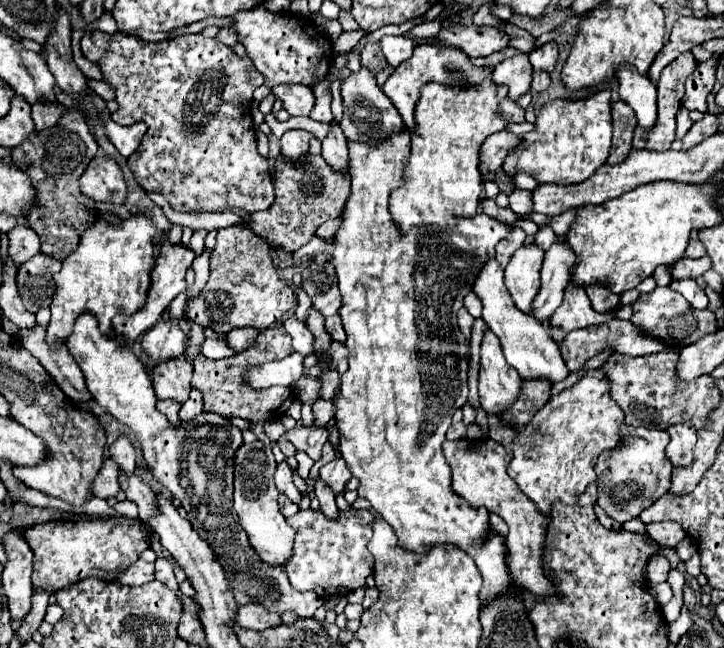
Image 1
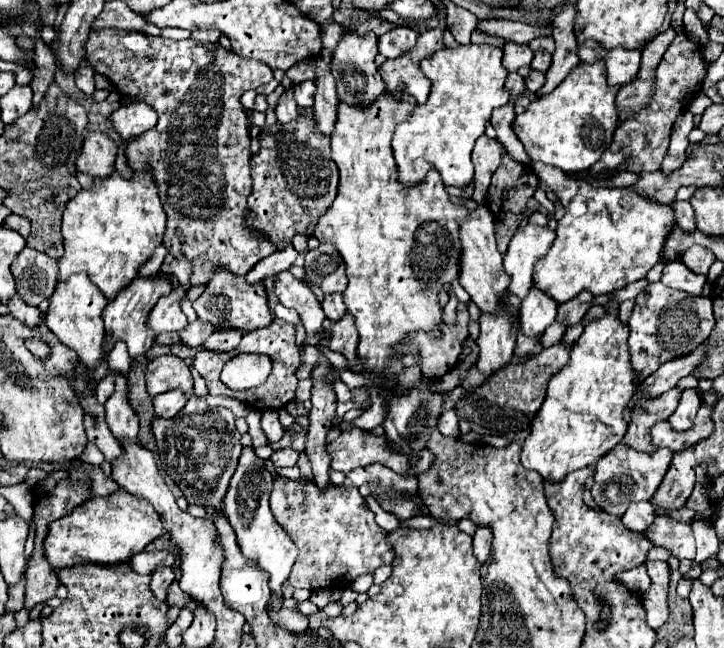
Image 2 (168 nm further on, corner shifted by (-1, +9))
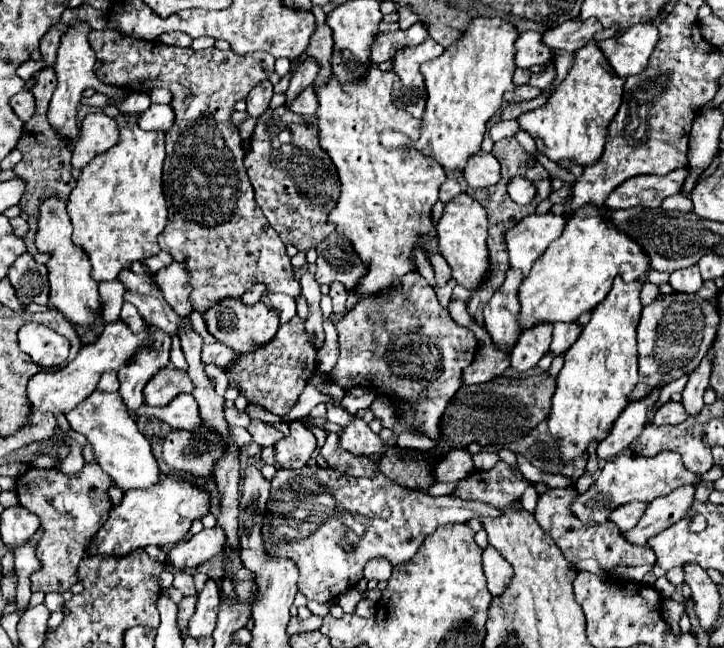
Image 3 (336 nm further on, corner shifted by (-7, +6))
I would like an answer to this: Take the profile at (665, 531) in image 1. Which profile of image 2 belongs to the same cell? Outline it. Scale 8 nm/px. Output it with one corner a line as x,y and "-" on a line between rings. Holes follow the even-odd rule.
635,502
627,508
627,514
623,514
621,520
629,530
645,532
655,522
655,518
657,518
657,514
655,514
651,502

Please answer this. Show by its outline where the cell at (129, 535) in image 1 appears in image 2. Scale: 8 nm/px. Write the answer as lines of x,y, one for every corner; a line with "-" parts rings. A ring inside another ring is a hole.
119,490
117,494
107,496
107,498
93,496
87,502
83,502
81,506
77,506
71,514
51,522
49,532
47,532
45,540
43,540
43,550
45,550
45,558
49,560
49,564
55,570
77,566
77,564
105,564
105,566
109,566
109,564
127,562
127,558
131,558
129,566
131,566
133,572
151,574
151,570
155,570
155,568
175,564
175,556
169,550
151,550
151,552
145,550
145,546
151,544
155,538
159,538
163,532
165,532
165,528
161,524
161,518
159,518
159,514
155,514
155,510
151,508
149,502
143,502
139,498
131,498
131,494
127,494
125,490

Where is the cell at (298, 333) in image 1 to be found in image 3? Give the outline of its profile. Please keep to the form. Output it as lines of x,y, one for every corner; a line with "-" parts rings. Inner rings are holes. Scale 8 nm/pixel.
269,293
267,295
271,301
271,307
279,311
281,321
289,321
289,317
293,317
293,313
297,313
295,309
295,299
289,295
281,295
281,293

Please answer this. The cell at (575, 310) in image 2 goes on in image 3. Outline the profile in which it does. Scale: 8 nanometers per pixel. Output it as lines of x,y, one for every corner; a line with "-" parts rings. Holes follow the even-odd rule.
573,323
573,325
553,325
553,341
551,341
549,353
553,357
563,355
577,341
579,333
581,333
581,327
577,323

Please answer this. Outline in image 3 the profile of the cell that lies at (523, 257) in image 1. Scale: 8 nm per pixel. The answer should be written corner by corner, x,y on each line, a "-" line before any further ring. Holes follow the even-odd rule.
527,215
515,227
505,233
509,243
509,263
519,267
523,277
529,275
533,263
545,253
551,241
559,239
565,229
565,219
561,215

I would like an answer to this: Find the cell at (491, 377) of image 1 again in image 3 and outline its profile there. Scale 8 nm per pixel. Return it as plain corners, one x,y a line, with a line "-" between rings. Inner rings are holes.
511,267
505,275
503,285
495,291
495,295
483,309
487,331
499,349
511,351
521,335
521,329
517,327
517,309
519,309
517,289
521,281
523,273

